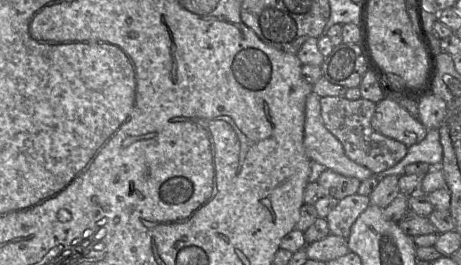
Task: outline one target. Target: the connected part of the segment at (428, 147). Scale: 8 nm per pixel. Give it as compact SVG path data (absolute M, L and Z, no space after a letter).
M428 130L424 140L408 148L406 156L395 166L381 172L378 182L385 176L405 174L405 167L412 163L425 162L434 166L440 166L443 157L443 148L440 142L438 130Z

